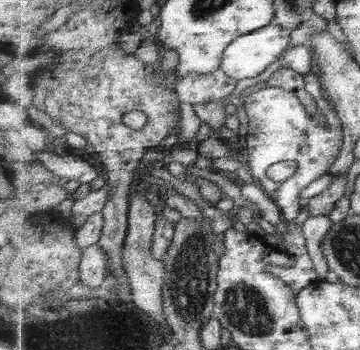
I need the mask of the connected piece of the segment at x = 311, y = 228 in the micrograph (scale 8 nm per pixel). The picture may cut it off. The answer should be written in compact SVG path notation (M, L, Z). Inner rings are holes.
M329 214L310 215L303 223L302 229L307 241L307 249L315 262L318 279L325 279L330 269L323 254L323 239L329 235L333 222Z

